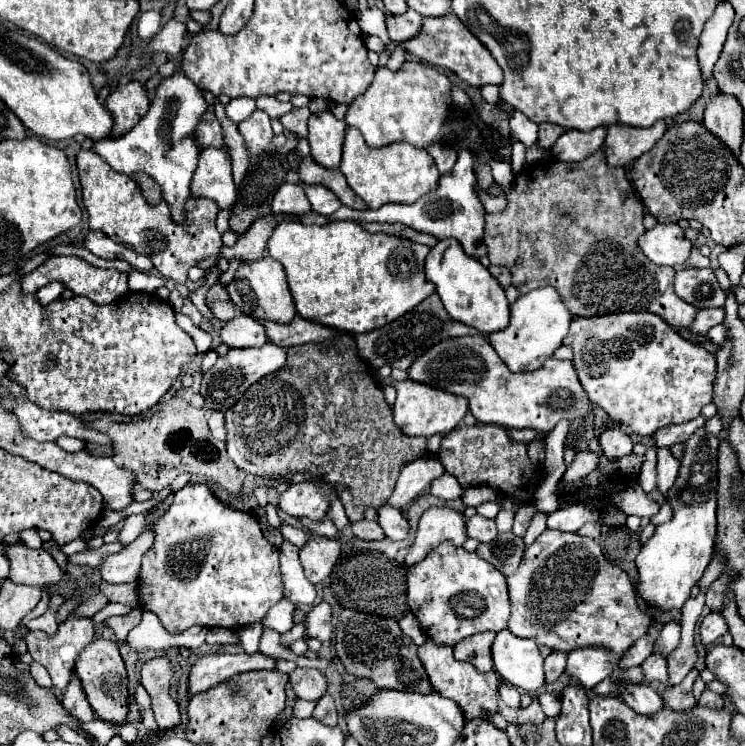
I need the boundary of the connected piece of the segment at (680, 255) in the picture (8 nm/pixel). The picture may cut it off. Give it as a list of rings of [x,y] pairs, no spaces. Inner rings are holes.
[[[656,224],[638,238],[638,246],[658,266],[682,264],[694,248],[678,224]]]

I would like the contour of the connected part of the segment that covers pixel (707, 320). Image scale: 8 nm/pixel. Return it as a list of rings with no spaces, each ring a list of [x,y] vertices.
[[[706,308],[706,310],[698,310],[698,316],[692,324],[692,330],[694,332],[700,332],[700,334],[706,334],[712,326],[716,324],[722,324],[724,322],[724,308]]]

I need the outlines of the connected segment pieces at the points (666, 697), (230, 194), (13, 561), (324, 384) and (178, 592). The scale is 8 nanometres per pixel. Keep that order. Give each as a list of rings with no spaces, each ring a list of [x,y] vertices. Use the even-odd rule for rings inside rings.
[[[690,670],[688,676],[676,684],[676,686],[668,686],[662,694],[662,700],[668,708],[674,708],[674,710],[686,710],[686,708],[692,708],[696,704],[694,696],[692,696],[692,684],[698,676],[698,670]]]
[[[204,148],[198,156],[198,168],[192,176],[192,196],[208,198],[218,204],[220,210],[230,210],[236,202],[236,186],[232,182],[230,156],[224,148]]]
[[[8,544],[6,558],[10,560],[10,580],[14,584],[28,586],[58,586],[68,578],[58,568],[54,558],[46,550],[32,550],[24,544]]]
[[[342,334],[338,336],[336,340],[332,342],[308,342],[308,344],[302,344],[302,346],[292,346],[288,348],[288,360],[286,360],[286,366],[278,372],[272,372],[268,376],[264,376],[262,380],[258,380],[254,386],[250,386],[242,398],[224,414],[226,418],[226,430],[228,430],[228,438],[226,438],[226,448],[228,448],[228,456],[230,460],[234,460],[234,464],[248,472],[248,474],[256,474],[256,476],[262,476],[262,478],[268,478],[268,480],[284,480],[296,472],[308,472],[312,476],[322,476],[322,480],[326,480],[328,484],[334,484],[334,488],[338,490],[338,498],[346,510],[346,516],[350,522],[358,522],[364,518],[364,508],[372,506],[380,506],[384,502],[388,502],[388,498],[392,496],[394,492],[394,486],[396,486],[396,480],[398,480],[398,474],[400,470],[410,464],[412,460],[416,458],[422,458],[426,454],[426,438],[410,438],[406,434],[402,434],[396,426],[394,426],[394,420],[392,420],[392,408],[384,402],[384,394],[382,394],[382,388],[374,382],[374,376],[372,376],[372,370],[370,366],[360,358],[358,354],[358,348],[356,348],[356,340],[354,336],[350,334]]]
[[[190,482],[178,492],[170,508],[152,522],[154,544],[142,558],[142,570],[138,578],[140,602],[146,610],[152,610],[168,632],[180,634],[190,626],[204,628],[244,628],[260,622],[266,612],[284,596],[278,548],[270,544],[252,512],[236,510],[218,500],[218,496],[204,482]]]

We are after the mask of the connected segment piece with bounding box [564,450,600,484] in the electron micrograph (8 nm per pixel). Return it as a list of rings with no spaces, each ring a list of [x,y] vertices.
[[[582,450],[574,456],[572,464],[566,468],[564,472],[564,480],[568,484],[572,484],[572,480],[582,480],[582,476],[586,476],[586,472],[592,472],[598,466],[600,456],[592,450]]]

